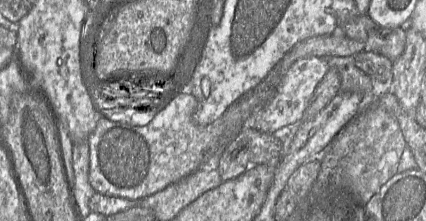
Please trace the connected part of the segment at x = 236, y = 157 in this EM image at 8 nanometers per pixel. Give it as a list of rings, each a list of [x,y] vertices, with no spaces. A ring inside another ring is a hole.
[[[244,126],[220,154],[217,169],[223,181],[234,179],[259,164],[269,161],[277,161],[278,164],[281,149],[282,141],[274,133]]]

